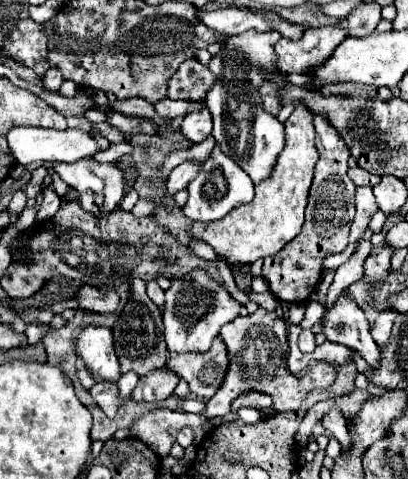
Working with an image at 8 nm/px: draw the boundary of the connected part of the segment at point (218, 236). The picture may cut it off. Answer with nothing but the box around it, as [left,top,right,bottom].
[191,105,319,265]

